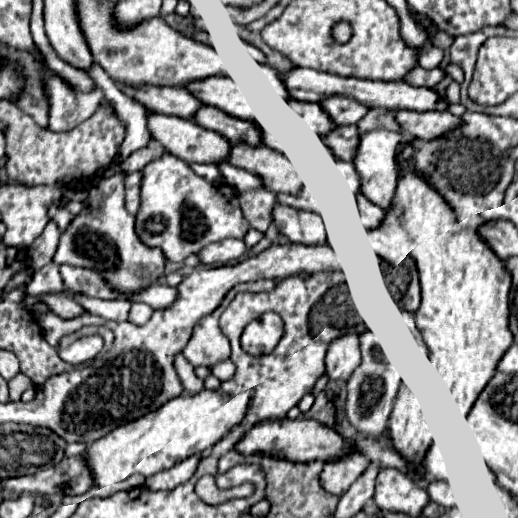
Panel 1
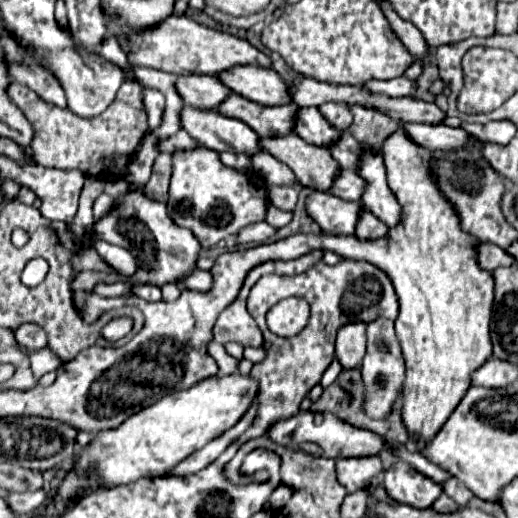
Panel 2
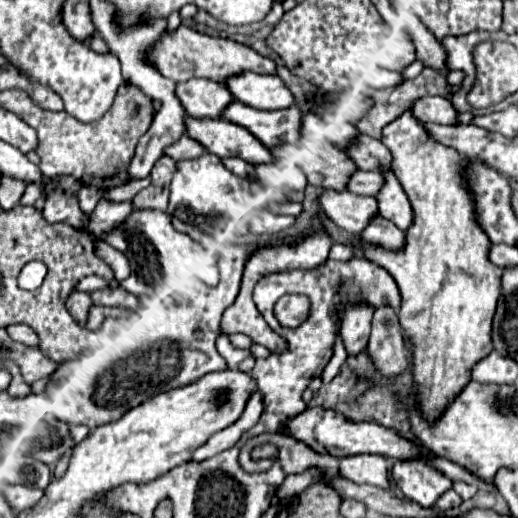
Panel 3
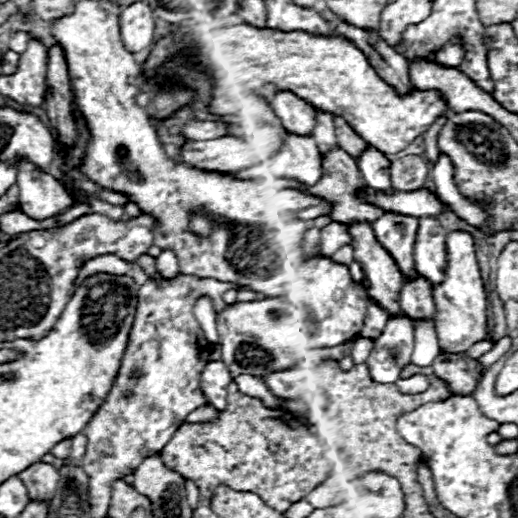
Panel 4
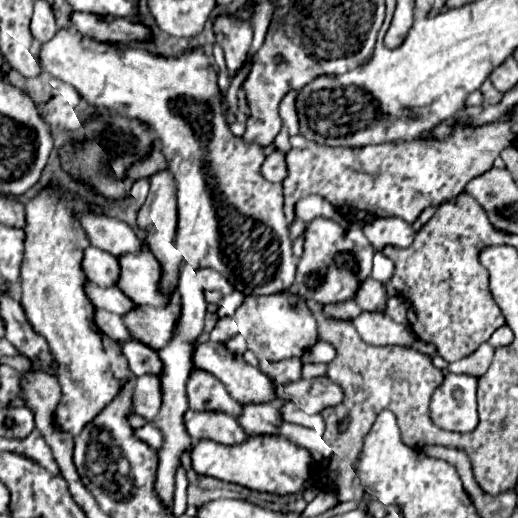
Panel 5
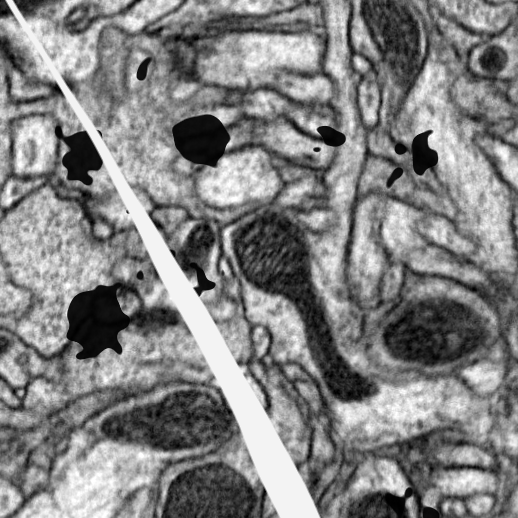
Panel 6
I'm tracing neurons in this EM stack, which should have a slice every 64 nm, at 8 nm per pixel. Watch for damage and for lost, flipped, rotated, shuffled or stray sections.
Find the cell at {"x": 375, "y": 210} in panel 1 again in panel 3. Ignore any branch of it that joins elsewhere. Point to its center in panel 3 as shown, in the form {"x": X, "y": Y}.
{"x": 380, "y": 232}

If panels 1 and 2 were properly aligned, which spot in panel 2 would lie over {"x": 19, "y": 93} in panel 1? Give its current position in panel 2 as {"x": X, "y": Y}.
{"x": 42, "y": 78}

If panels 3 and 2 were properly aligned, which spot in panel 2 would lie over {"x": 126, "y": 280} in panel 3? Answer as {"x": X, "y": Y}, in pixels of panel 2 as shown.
{"x": 130, "y": 275}

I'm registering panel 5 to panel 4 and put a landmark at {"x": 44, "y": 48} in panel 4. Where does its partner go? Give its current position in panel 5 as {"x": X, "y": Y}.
{"x": 87, "y": 9}

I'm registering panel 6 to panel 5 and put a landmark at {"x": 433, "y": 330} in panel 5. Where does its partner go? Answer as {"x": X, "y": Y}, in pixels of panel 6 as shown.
{"x": 63, "y": 215}

